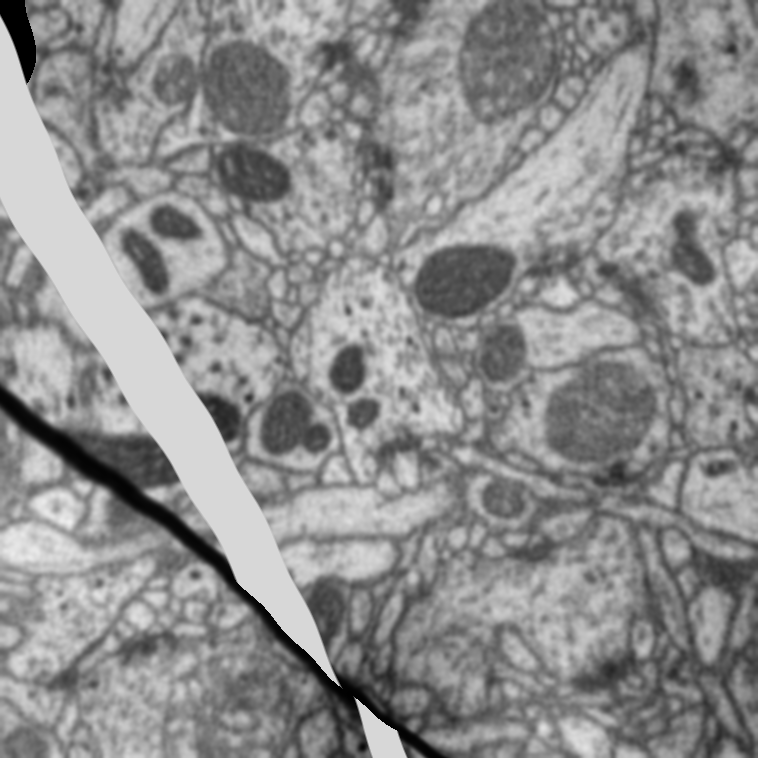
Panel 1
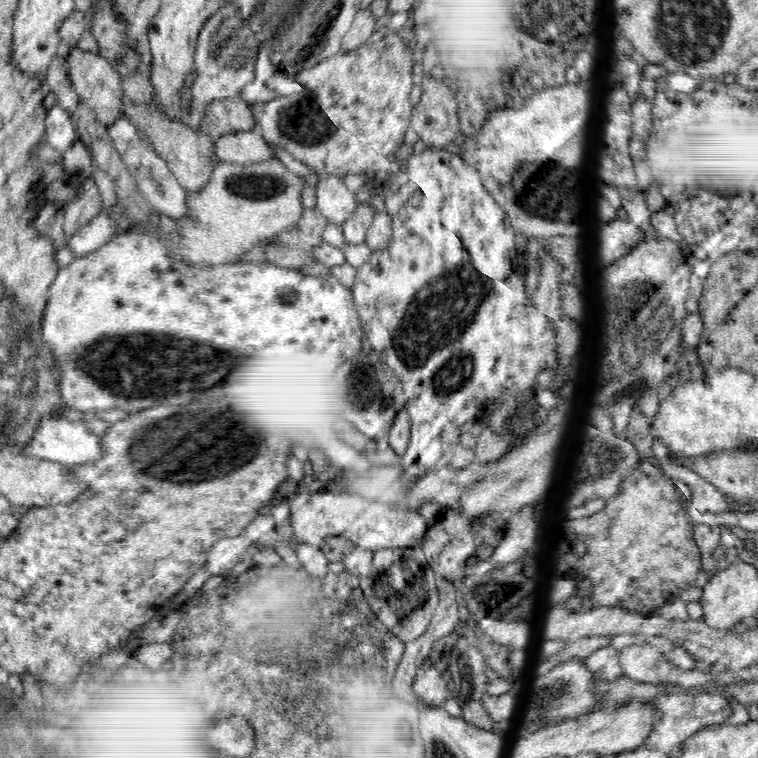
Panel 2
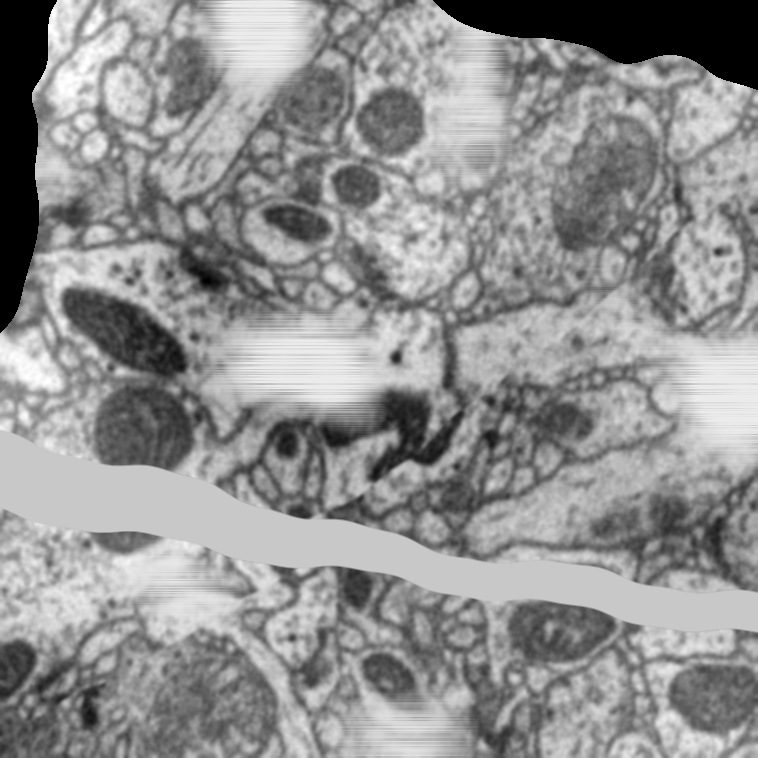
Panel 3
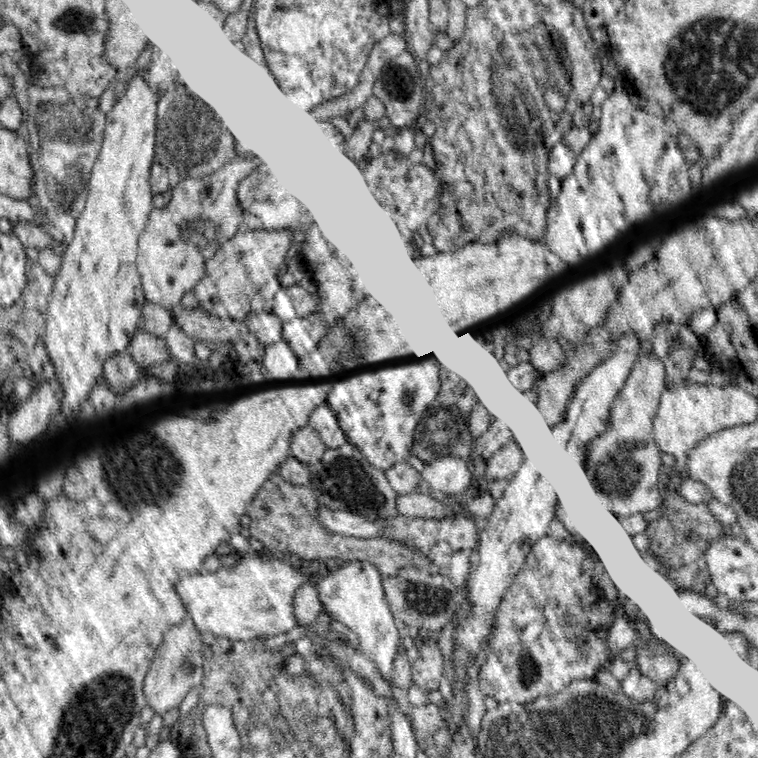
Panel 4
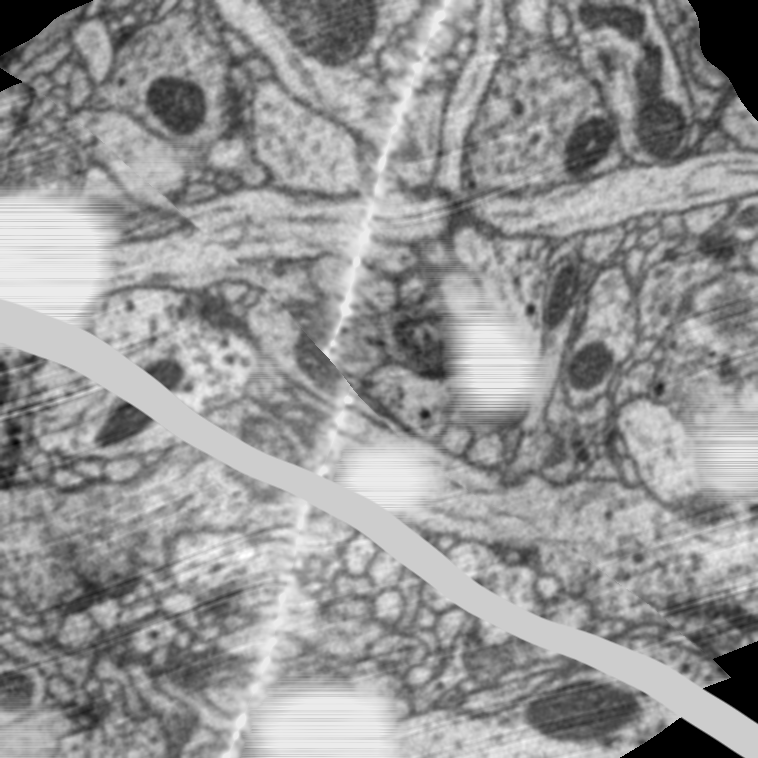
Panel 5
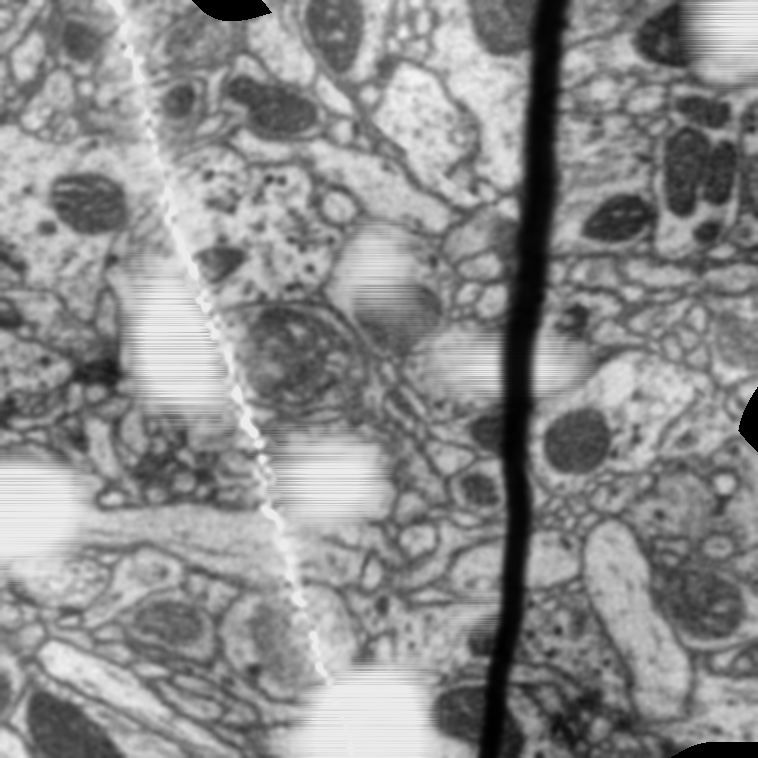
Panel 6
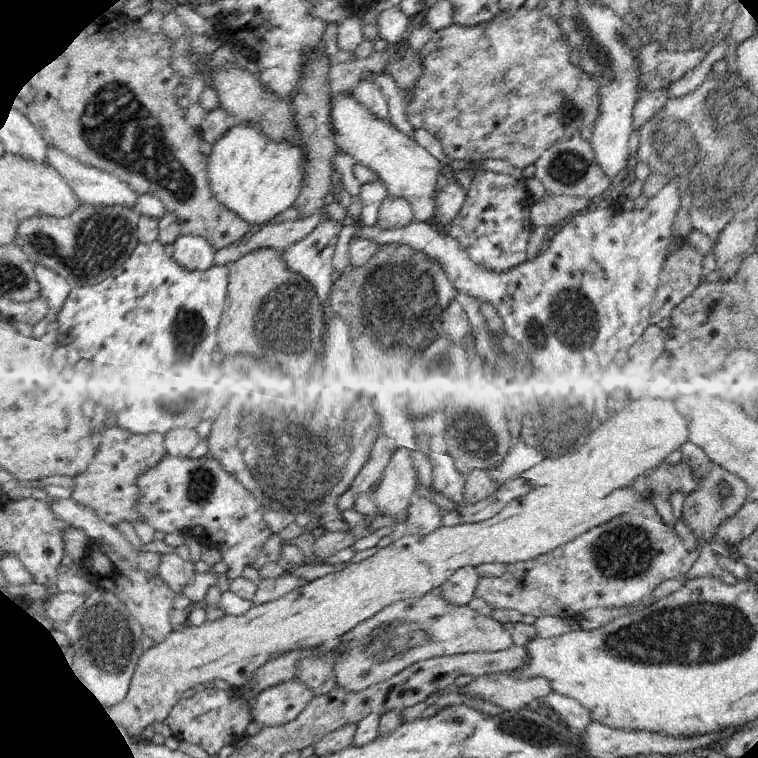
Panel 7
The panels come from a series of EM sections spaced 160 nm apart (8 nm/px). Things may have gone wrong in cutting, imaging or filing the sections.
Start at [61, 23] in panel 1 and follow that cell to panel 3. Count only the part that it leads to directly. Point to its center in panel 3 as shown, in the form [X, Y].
[151, 8]

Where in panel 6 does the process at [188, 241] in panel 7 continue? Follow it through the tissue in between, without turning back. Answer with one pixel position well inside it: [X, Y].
[338, 205]

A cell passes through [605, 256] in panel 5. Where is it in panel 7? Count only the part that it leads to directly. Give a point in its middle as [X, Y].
[548, 211]

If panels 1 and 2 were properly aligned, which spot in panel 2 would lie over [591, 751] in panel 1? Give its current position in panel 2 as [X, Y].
[648, 675]

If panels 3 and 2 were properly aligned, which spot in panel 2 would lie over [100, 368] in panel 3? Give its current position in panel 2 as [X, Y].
[106, 408]

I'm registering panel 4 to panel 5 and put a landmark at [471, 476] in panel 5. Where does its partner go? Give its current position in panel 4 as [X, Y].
[285, 410]

